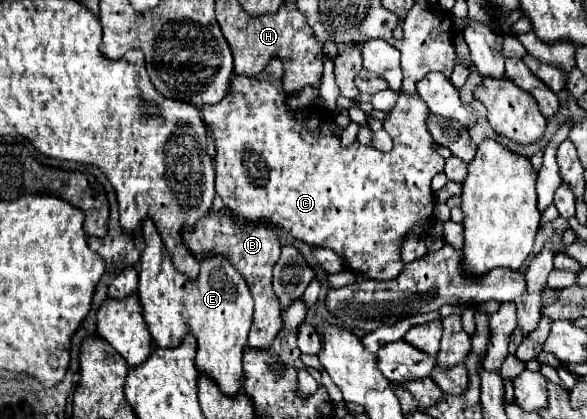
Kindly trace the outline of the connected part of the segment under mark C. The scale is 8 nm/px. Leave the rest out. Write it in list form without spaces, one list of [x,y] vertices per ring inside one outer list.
[[[272,57],[260,75],[234,75],[228,95],[216,105],[202,107],[204,121],[216,143],[216,193],[232,213],[248,221],[274,223],[314,247],[330,247],[342,253],[352,271],[382,281],[396,277],[404,267],[400,259],[404,235],[418,223],[432,223],[434,195],[430,181],[444,169],[444,157],[432,151],[434,139],[426,131],[426,117],[430,113],[426,103],[418,97],[400,93],[394,113],[384,121],[384,129],[392,137],[394,147],[382,153],[358,141],[342,147],[342,127],[338,127],[328,109],[316,107],[302,119],[286,105],[286,97],[282,87],[282,61]]]

